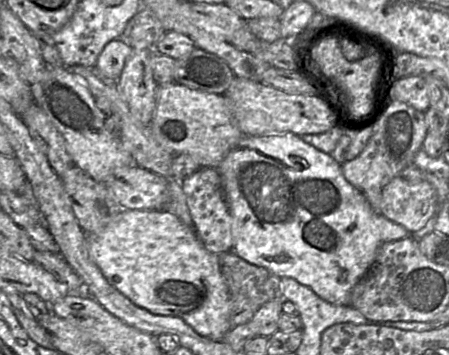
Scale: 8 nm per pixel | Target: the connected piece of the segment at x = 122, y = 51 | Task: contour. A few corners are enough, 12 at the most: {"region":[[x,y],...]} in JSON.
{"region":[[121,38],[110,41],[96,68],[117,81],[133,48]]}

